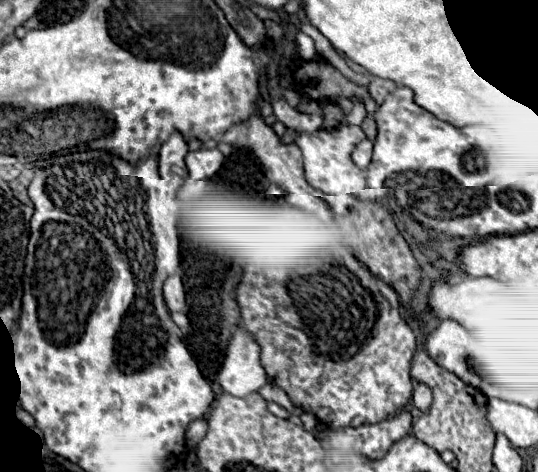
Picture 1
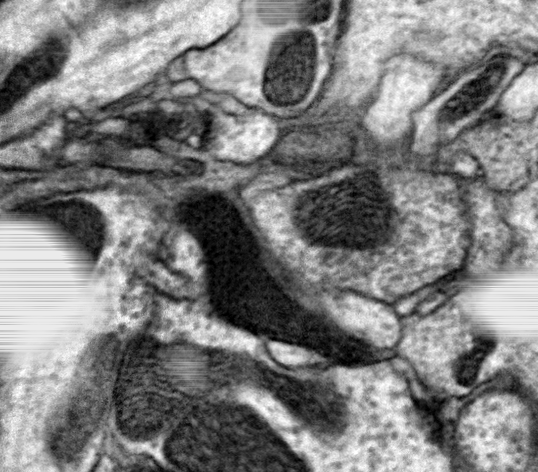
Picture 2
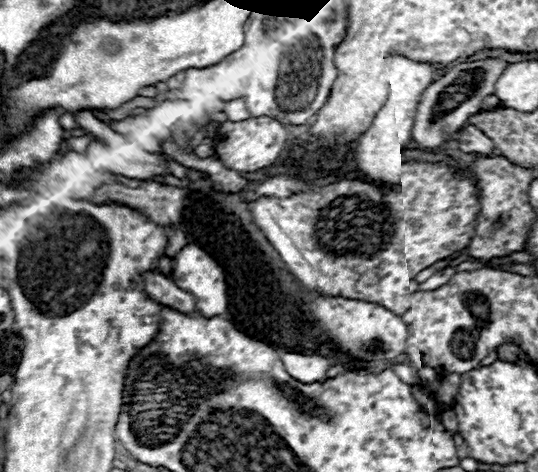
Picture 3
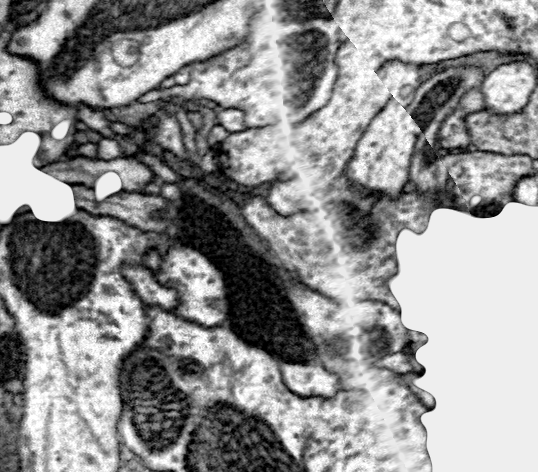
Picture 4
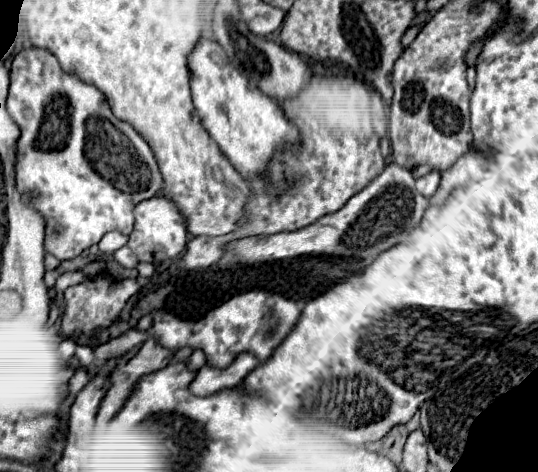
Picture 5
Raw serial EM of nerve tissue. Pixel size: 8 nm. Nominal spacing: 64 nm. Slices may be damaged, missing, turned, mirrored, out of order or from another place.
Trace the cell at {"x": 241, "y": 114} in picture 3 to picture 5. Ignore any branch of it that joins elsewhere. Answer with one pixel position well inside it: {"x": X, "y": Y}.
{"x": 112, "y": 240}

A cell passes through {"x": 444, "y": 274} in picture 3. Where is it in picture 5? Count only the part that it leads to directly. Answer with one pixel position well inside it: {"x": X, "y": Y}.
{"x": 364, "y": 28}

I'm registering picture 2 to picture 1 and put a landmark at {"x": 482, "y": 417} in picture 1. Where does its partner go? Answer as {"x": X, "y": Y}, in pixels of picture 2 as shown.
{"x": 513, "y": 114}

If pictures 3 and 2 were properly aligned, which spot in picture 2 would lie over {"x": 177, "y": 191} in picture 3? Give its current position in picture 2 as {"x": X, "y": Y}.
{"x": 168, "y": 179}

